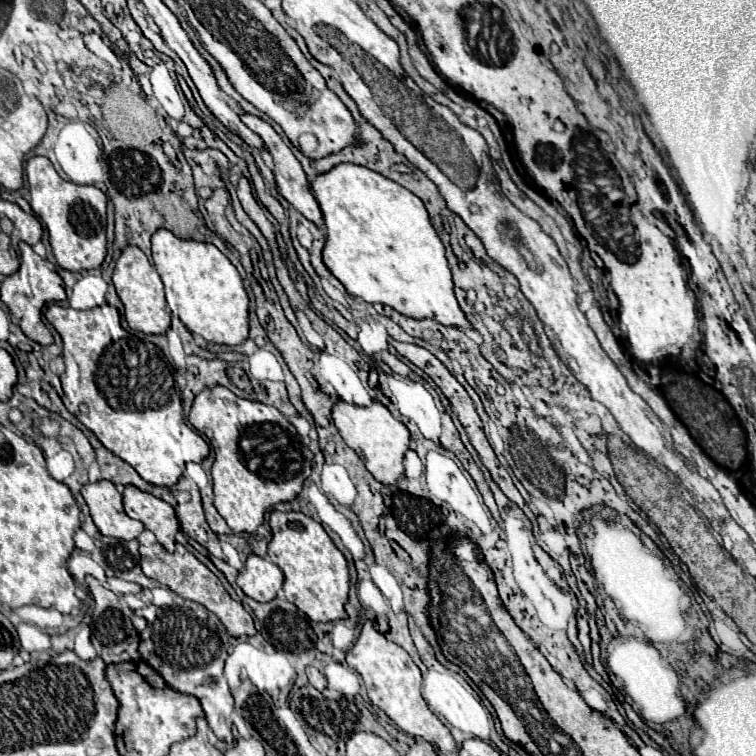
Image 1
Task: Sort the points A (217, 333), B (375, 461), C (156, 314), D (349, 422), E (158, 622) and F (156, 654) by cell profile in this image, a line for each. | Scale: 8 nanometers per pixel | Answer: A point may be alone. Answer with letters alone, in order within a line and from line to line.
A
B D
C
E F

